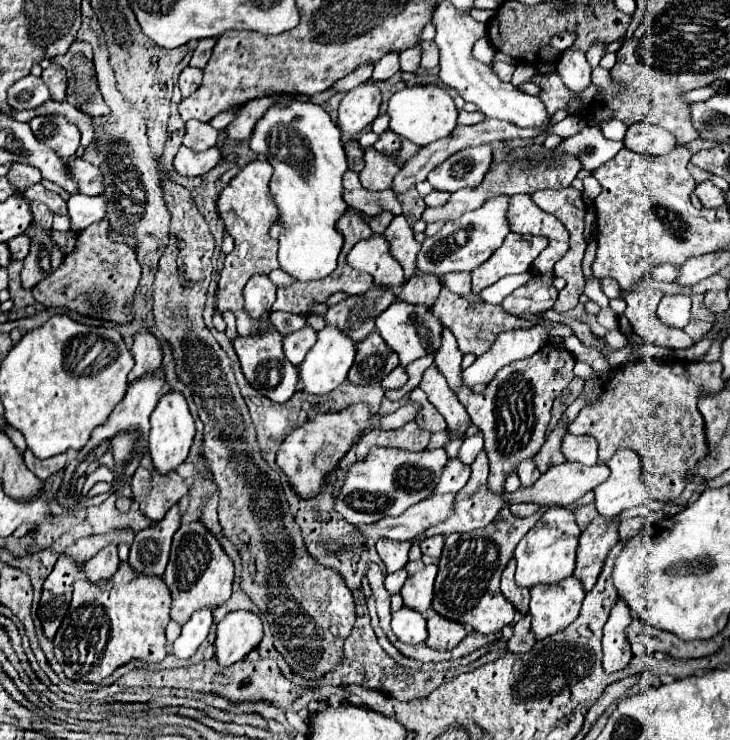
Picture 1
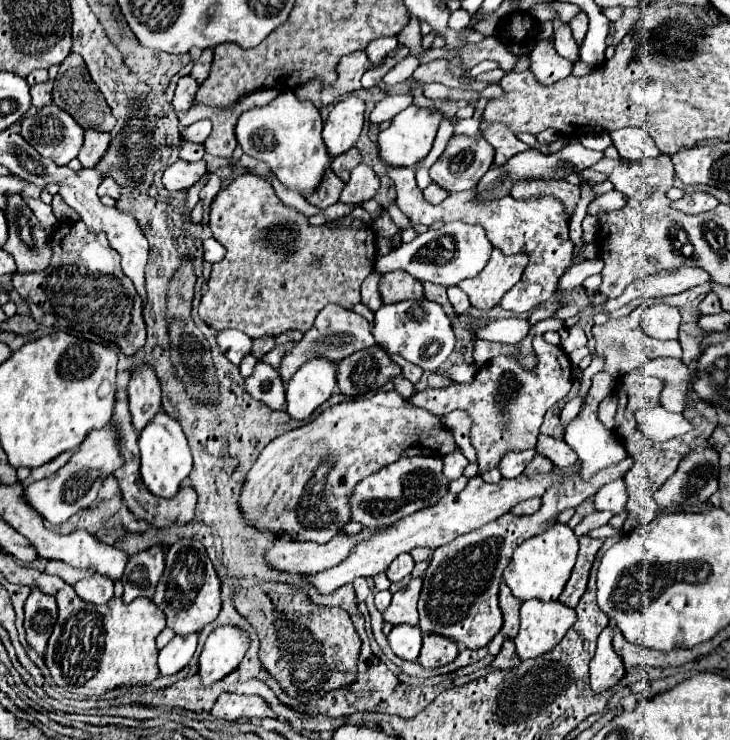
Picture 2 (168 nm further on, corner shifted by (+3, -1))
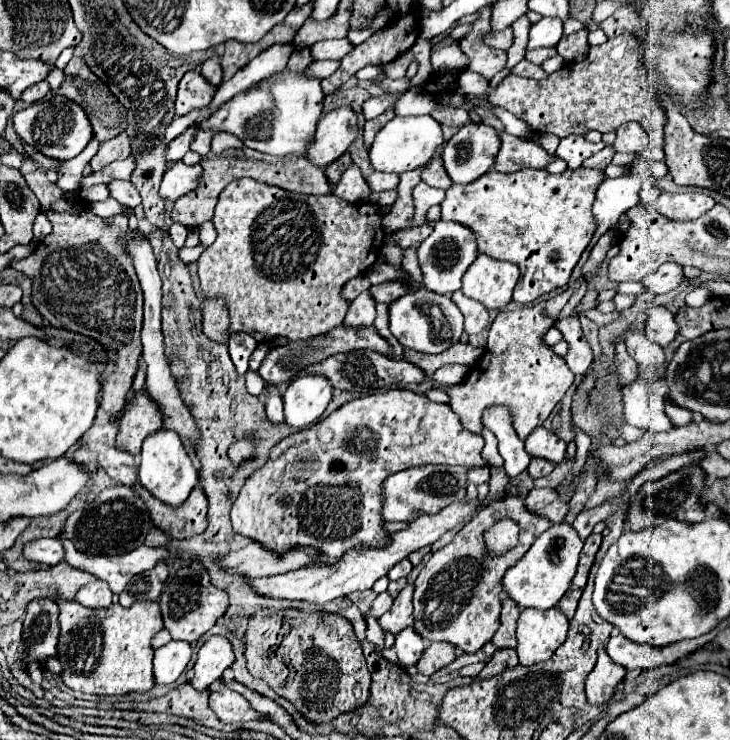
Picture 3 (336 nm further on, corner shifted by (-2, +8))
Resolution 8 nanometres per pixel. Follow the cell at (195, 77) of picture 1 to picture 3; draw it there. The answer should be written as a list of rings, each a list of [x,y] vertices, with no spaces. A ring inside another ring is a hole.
[[[197,70],[187,72],[181,82],[179,82],[179,92],[177,92],[177,102],[175,102],[175,114],[187,114],[195,108],[205,108],[213,94],[215,94],[215,86],[209,84]]]

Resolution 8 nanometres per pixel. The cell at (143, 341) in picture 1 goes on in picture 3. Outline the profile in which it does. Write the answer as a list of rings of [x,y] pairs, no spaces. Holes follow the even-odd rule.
[[[145,390],[133,392],[127,408],[121,416],[119,434],[117,434],[117,448],[123,448],[129,454],[139,454],[143,438],[149,432],[155,432],[163,426],[163,414],[157,404],[145,394]]]

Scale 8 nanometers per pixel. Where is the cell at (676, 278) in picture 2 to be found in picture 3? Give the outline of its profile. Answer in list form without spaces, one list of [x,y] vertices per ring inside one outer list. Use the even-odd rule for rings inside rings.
[[[669,262],[669,264],[663,264],[657,272],[645,276],[643,286],[645,286],[645,290],[649,290],[653,294],[665,294],[665,292],[675,290],[685,280],[687,278],[683,274],[683,266],[677,262]]]

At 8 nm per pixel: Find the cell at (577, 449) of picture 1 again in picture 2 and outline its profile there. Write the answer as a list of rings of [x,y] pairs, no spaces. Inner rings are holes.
[[[538,435],[536,453],[540,453],[542,457],[548,457],[554,463],[554,467],[560,467],[560,469],[572,465],[578,459],[572,447],[564,439],[556,439],[550,435]]]

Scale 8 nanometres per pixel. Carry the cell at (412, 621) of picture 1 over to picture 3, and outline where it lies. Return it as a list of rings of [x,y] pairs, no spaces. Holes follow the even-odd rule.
[[[413,628],[401,630],[395,636],[395,644],[393,644],[393,648],[397,650],[397,656],[399,656],[399,664],[403,664],[403,666],[417,664],[425,646],[427,646],[427,640],[417,636],[417,632]]]

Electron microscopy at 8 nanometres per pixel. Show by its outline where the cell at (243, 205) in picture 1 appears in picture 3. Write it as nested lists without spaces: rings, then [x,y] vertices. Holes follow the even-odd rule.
[[[239,178],[233,180],[229,186],[225,186],[225,190],[219,194],[219,202],[215,206],[215,214],[213,214],[213,224],[217,228],[217,240],[201,254],[199,258],[199,278],[201,278],[201,290],[205,294],[205,298],[223,298],[229,310],[229,318],[231,318],[231,332],[249,332],[257,342],[267,342],[273,340],[275,336],[287,336],[289,340],[307,340],[313,338],[321,332],[327,332],[329,328],[337,326],[343,322],[347,308],[349,308],[349,300],[341,298],[341,290],[343,286],[361,274],[367,274],[367,270],[375,264],[377,254],[379,254],[379,246],[385,242],[385,232],[381,230],[381,216],[379,216],[379,208],[371,202],[363,204],[351,204],[345,202],[341,198],[337,198],[335,194],[327,194],[327,196],[307,196],[307,194],[291,194],[287,190],[281,190],[277,186],[265,184],[265,182],[257,182],[251,178]]]

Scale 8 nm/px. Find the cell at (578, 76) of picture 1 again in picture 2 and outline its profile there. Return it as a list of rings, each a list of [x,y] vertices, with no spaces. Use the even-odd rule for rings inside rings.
[[[554,19],[554,45],[556,45],[556,51],[558,55],[570,59],[572,63],[578,59],[578,45],[572,37],[572,31],[570,31],[570,25],[568,23],[562,23],[560,19]]]

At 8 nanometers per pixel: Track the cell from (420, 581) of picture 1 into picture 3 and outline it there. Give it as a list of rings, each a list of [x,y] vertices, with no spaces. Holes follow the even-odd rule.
[[[407,584],[393,602],[393,608],[379,618],[379,624],[385,632],[399,634],[403,628],[413,626],[413,592],[415,586]]]

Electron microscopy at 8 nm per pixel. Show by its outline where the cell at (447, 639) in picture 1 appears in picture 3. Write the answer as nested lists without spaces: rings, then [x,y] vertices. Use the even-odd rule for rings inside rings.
[[[431,642],[425,648],[425,654],[417,662],[417,670],[425,676],[431,676],[439,668],[451,664],[455,660],[455,646],[449,642]]]

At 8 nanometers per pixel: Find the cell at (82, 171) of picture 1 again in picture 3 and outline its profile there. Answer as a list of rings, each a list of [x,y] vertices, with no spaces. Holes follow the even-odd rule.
[[[111,180],[109,182],[109,190],[111,190],[111,196],[125,204],[125,206],[139,206],[141,204],[141,198],[139,198],[139,192],[135,190],[135,186],[129,182],[129,180]]]

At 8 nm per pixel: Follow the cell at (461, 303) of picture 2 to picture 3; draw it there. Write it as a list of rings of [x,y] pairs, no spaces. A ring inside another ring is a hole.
[[[461,290],[453,292],[451,300],[457,304],[457,308],[463,312],[465,316],[465,332],[467,334],[479,334],[487,322],[489,322],[489,312],[487,308],[477,302],[477,300],[469,300]]]

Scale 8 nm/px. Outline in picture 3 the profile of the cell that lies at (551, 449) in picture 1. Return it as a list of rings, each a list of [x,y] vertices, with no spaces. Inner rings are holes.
[[[533,458],[531,464],[529,464],[529,468],[527,468],[527,472],[529,472],[531,478],[539,478],[539,476],[547,476],[553,468],[555,468],[553,462],[543,460],[543,458]]]

